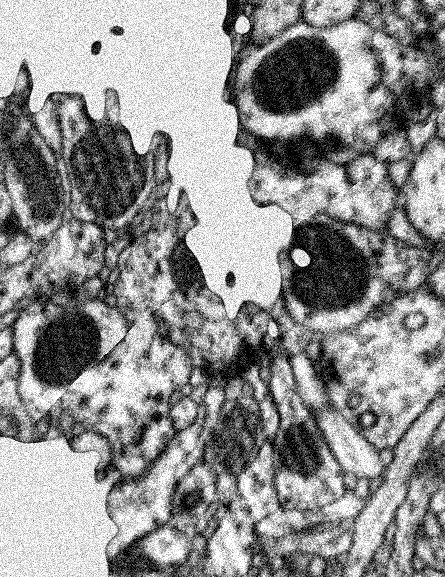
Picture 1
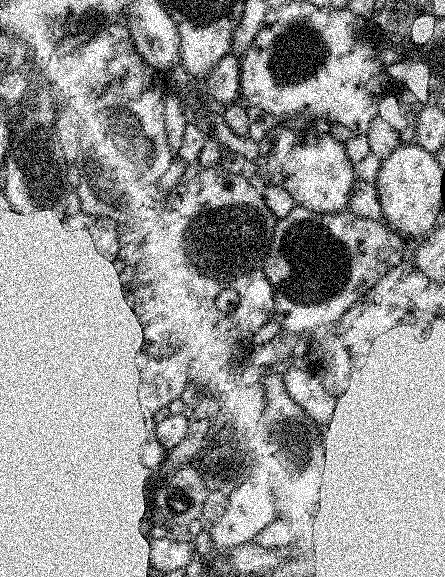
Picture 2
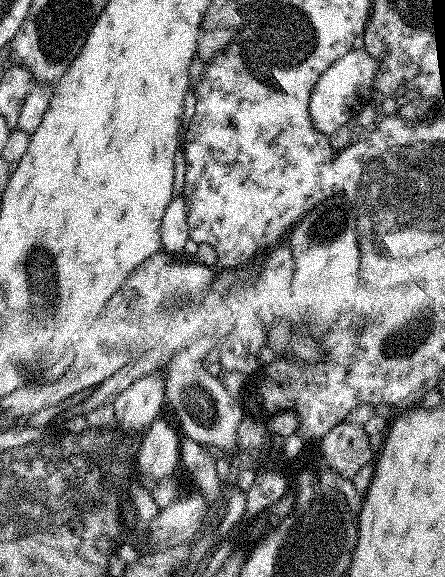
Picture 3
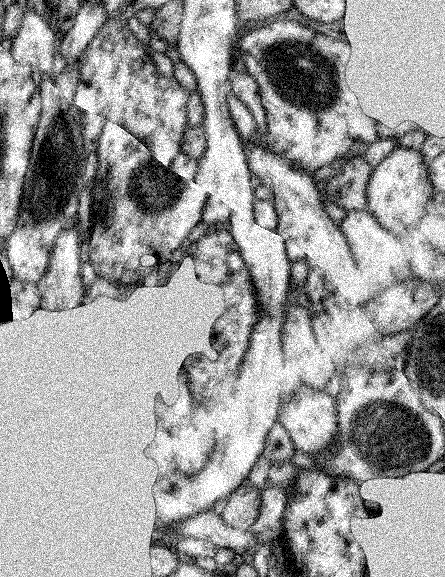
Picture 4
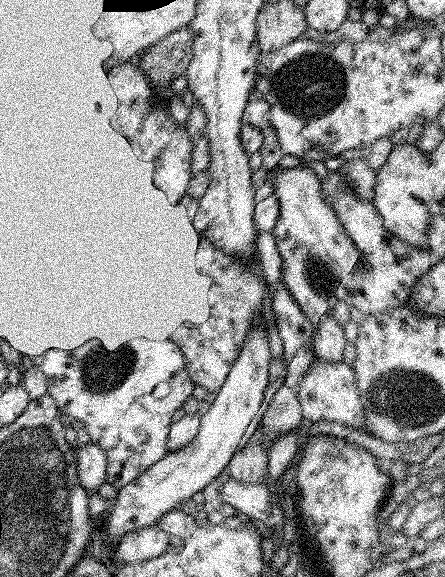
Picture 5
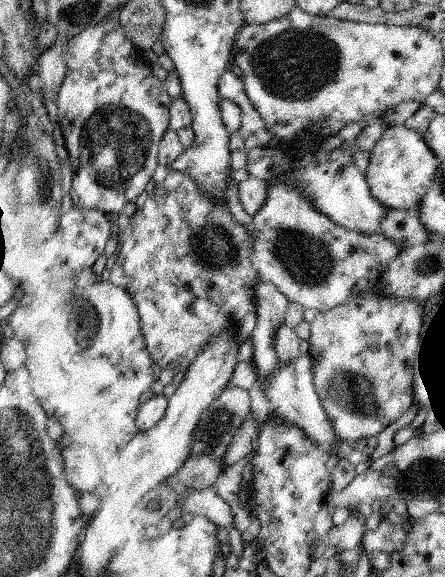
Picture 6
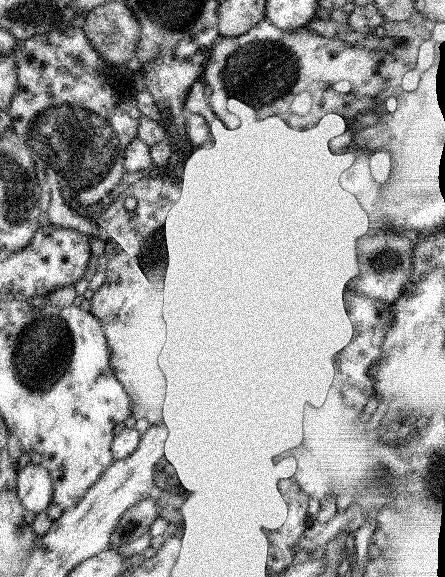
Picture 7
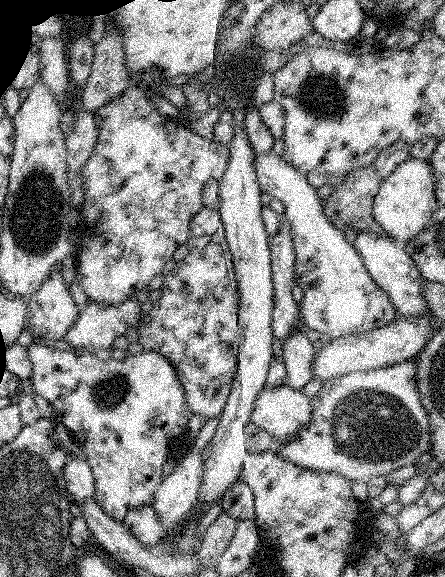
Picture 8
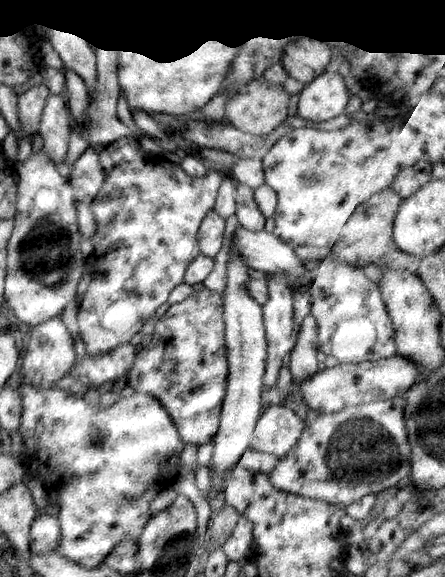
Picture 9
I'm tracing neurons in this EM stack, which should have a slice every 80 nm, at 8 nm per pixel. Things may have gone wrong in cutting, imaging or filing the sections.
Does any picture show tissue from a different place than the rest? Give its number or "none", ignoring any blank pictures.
3

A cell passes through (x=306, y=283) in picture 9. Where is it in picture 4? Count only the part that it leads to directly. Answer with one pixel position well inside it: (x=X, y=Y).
(x=348, y=188)

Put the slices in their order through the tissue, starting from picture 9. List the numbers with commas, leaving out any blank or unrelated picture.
9, 8, 4, 5, 6, 7, 1, 2

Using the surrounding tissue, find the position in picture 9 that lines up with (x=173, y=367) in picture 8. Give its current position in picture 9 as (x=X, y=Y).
(x=160, y=406)

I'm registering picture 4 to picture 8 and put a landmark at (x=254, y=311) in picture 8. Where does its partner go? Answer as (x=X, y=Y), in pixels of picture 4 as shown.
(x=265, y=324)

